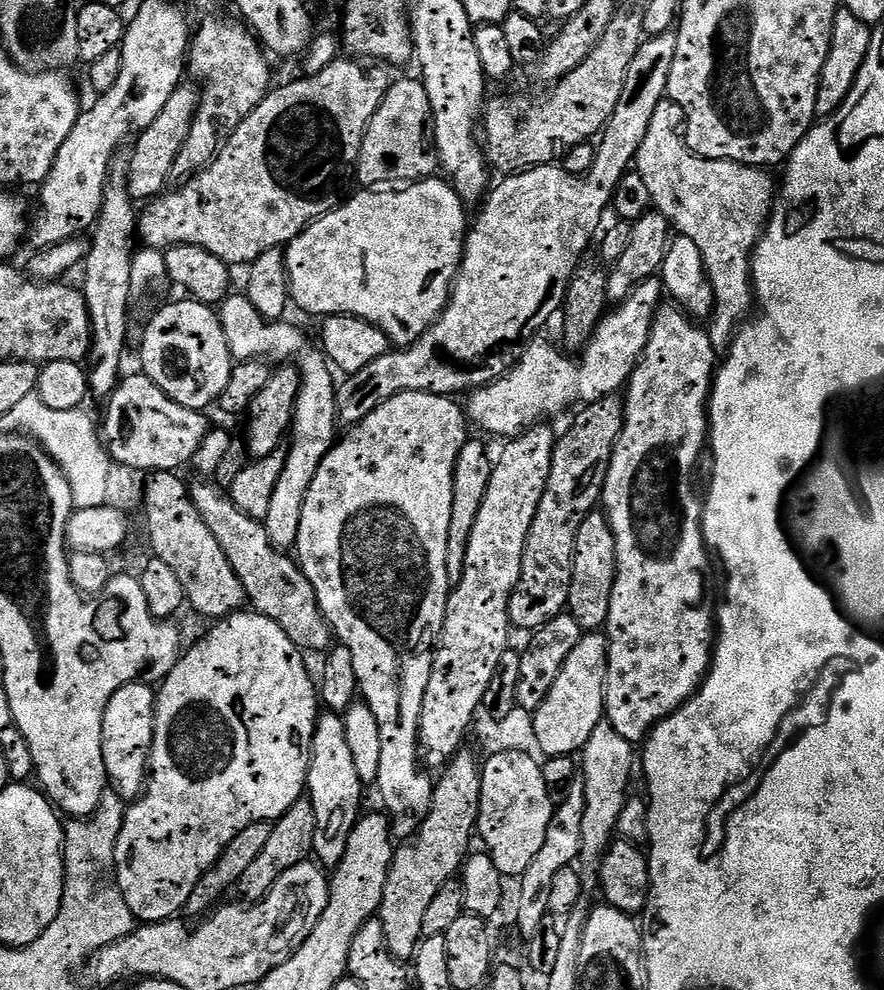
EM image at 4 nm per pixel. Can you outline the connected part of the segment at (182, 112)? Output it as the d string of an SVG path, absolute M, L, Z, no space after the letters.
M195 87L176 88L174 94L170 94L170 102L162 106L162 114L158 114L148 129L135 137L131 145L132 152L128 156L128 192L133 201L151 202L169 187L174 158L178 158L178 150L188 137L192 120L196 116L197 103L198 92Z

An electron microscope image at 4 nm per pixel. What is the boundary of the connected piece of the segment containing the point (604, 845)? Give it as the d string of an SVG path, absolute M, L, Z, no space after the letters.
M607 722L600 723L594 734L590 734L590 742L586 742L582 753L582 779L586 798L586 814L582 814L583 863L599 865L602 853L613 843L614 833L619 826L619 815L630 797L628 779L632 776L632 748L633 741L622 738L622 734L618 734L618 730L614 730Z

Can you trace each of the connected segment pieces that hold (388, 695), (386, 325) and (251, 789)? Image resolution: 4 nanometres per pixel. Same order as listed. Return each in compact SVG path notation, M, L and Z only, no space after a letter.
M403 392L389 400L383 400L370 414L366 414L366 418L362 418L362 422L351 425L347 429L348 432L339 437L336 443L332 445L331 450L326 454L326 458L318 466L318 470L314 474L314 482L310 482L310 490L306 494L306 502L302 506L302 522L298 526L298 538L294 549L295 559L298 561L300 568L306 574L306 578L310 582L310 586L314 586L314 594L318 598L318 606L322 610L322 614L328 620L328 625L332 627L335 639L339 643L345 644L350 650L350 654L354 657L354 674L358 678L358 686L360 687L359 695L362 697L363 703L370 706L370 710L374 714L374 719L378 722L378 730L382 741L382 755L380 756L378 765L378 778L374 785L375 791L380 791L380 796L384 799L383 811L387 813L391 820L392 835L396 838L411 838L416 835L416 829L420 827L420 823L426 818L426 814L430 810L430 802L432 801L432 790L434 787L433 777L428 777L429 773L422 767L422 757L420 754L420 719L422 718L422 702L426 698L426 686L430 686L430 674L432 673L432 663L436 657L436 646L440 638L440 631L444 625L446 618L446 606L448 605L448 593L450 585L448 582L448 571L446 570L446 542L450 534L450 510L454 506L454 470L456 469L456 459L462 450L462 446L468 443L470 439L470 421L466 415L465 409L456 405L457 401L451 396L439 396L438 394L430 394L429 392Z
M436 179L418 180L407 186L397 187L395 190L360 190L364 192L358 193L353 200L352 197L345 199L340 207L327 212L322 218L314 221L302 234L295 236L284 252L284 261L288 267L288 291L291 303L295 307L297 304L302 311L309 312L310 315L317 316L317 318L338 314L357 316L378 326L378 330L382 330L382 334L386 334L393 345L413 344L442 315L444 307L448 305L448 297L452 295L452 281L455 280L456 273L460 271L460 260L464 256L466 229L470 224L470 220L464 217L465 201L461 200L460 195L455 192L447 179Z
M241 610L233 612L232 615L217 620L211 625L212 629L193 646L192 649L185 651L180 659L176 661L176 665L170 670L170 674L159 685L156 692L156 713L154 714L154 738L152 739L152 750L148 754L148 774L146 777L146 787L142 795L131 801L127 805L124 813L124 821L122 822L122 834L118 834L118 842L116 843L116 866L114 869L114 883L120 892L126 898L126 906L130 906L130 910L135 914L137 921L145 924L157 924L160 920L171 920L187 905L189 906L194 894L194 886L198 886L198 882L203 876L207 876L209 870L219 862L221 856L235 844L238 837L246 830L246 826L250 826L254 822L262 822L267 820L274 822L278 818L282 818L282 814L286 814L286 810L290 810L290 806L294 806L294 802L298 802L305 795L308 787L308 771L310 770L310 762L312 761L312 743L314 742L314 730L316 729L316 719L320 717L322 705L318 695L318 684L308 673L308 664L305 653L294 642L290 642L290 634L286 634L286 630L282 630L282 626L278 626L278 622L274 622L270 618L266 618L261 612L255 610Z

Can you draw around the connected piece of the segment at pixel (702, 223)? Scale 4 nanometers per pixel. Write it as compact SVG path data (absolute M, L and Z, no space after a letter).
M665 98L650 122L646 142L642 142L636 155L634 170L650 189L652 208L661 212L679 235L690 238L690 242L694 242L694 246L698 246L702 254L704 269L716 299L716 307L713 308L711 317L707 321L706 331L717 354L724 354L732 344L738 325L754 308L752 254L756 243L764 235L768 217L772 215L772 206L778 195L778 184L767 176L767 171L759 168L729 160L707 160L696 156L688 149L685 137L682 135L685 124L682 106Z

